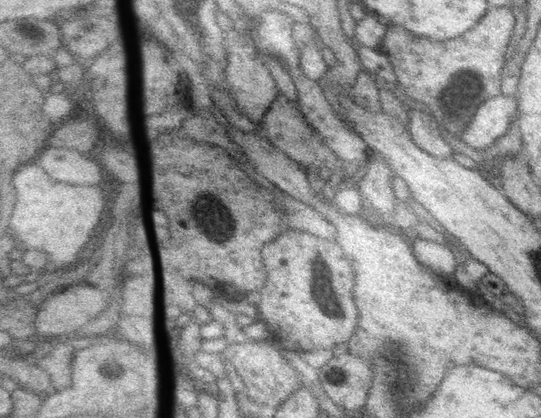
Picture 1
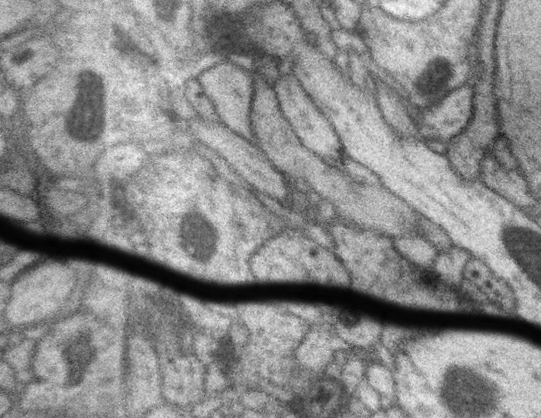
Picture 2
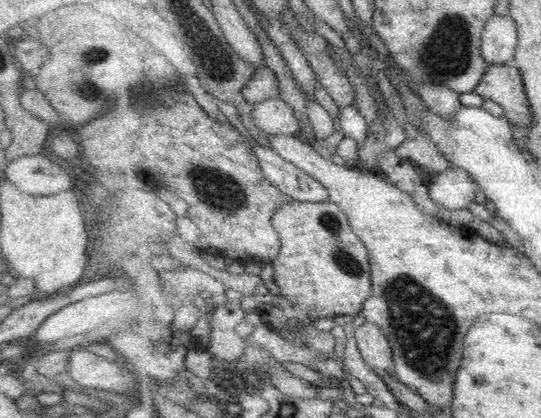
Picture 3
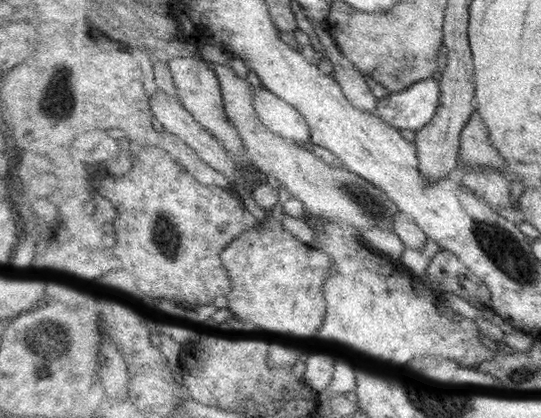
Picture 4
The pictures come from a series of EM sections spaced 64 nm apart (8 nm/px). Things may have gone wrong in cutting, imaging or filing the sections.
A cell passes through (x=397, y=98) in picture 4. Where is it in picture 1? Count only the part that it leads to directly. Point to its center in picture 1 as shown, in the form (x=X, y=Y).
(x=491, y=122)

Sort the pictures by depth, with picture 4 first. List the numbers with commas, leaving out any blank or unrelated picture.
4, 2, 1, 3

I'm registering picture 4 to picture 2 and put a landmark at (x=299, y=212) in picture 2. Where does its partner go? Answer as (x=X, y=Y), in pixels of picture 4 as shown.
(x=270, y=201)

